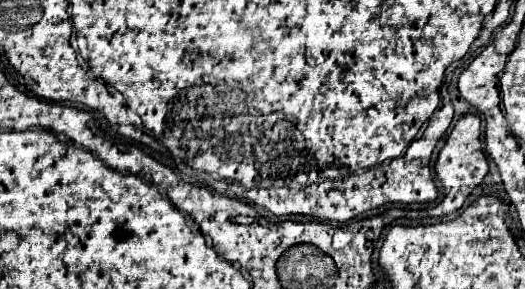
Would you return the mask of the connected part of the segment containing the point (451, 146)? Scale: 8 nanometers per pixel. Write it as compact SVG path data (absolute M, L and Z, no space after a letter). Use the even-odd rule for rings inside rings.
M467 115L463 119L459 119L459 123L455 125L455 129L451 131L445 147L441 149L439 157L437 157L437 163L435 163L435 171L445 187L445 197L439 205L431 207L431 209L422 209L419 211L403 210L403 213L399 213L399 217L406 217L413 220L421 219L425 217L443 217L443 215L449 215L449 213L455 213L461 209L461 205L465 203L465 199L471 195L471 191L481 185L483 177L489 173L489 163L485 159L485 153L481 149L481 133L479 133L479 117L477 115Z

